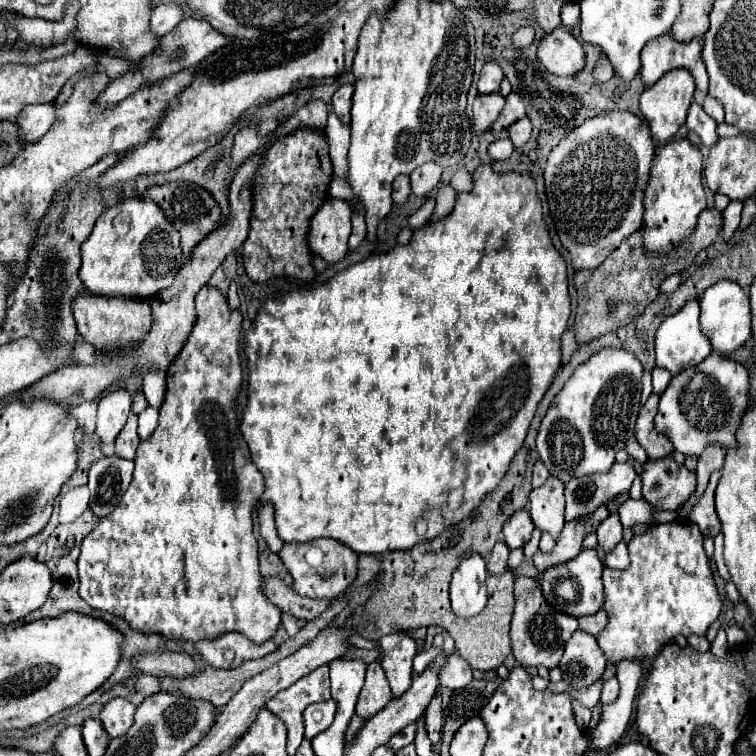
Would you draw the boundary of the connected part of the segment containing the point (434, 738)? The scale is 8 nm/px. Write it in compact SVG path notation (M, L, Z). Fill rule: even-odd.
M435 695L433 701L429 703L429 709L425 711L425 727L427 735L433 745L441 741L441 727L443 727L443 717L441 717L441 697Z

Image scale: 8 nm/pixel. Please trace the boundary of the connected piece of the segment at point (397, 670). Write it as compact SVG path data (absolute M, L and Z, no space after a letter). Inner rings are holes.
M391 633L379 639L379 649L385 653L381 663L393 697L401 697L413 677L413 657L417 653L415 641L403 633Z

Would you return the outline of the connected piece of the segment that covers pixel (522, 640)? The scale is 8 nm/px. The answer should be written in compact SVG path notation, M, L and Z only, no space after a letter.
M531 577L515 579L515 613L511 621L511 647L515 661L523 667L539 667L545 665L553 669L559 665L561 655L565 651L565 643L577 629L577 619L573 615L561 615L553 611L545 599L541 599L541 591L537 591L537 581Z

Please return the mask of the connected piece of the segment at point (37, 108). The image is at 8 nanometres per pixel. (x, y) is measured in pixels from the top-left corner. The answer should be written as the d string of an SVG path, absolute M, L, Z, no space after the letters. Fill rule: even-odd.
M37 103L25 107L17 119L21 127L21 137L25 137L29 143L35 143L45 133L49 133L49 127L53 127L55 117L57 117L55 103Z

